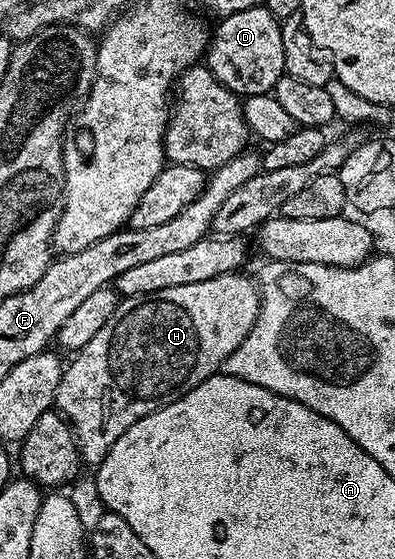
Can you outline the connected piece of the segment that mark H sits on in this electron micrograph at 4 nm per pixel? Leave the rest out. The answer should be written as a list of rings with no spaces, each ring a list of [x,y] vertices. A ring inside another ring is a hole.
[[[241,272],[219,274],[208,282],[194,282],[191,286],[171,286],[171,290],[155,290],[155,294],[126,296],[107,318],[103,330],[87,342],[87,346],[76,349],[73,361],[64,365],[61,381],[57,387],[56,411],[69,421],[73,437],[77,439],[77,449],[86,465],[96,466],[107,458],[111,446],[139,418],[159,410],[164,404],[178,400],[190,392],[208,376],[216,376],[222,371],[225,360],[251,334],[255,318],[261,309],[261,293]]]

